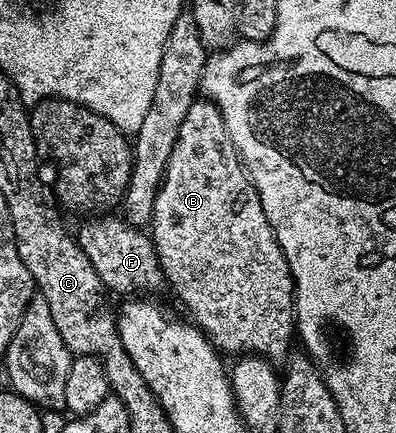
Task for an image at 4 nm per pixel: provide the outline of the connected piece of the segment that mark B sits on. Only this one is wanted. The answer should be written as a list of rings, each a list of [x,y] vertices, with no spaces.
[[[196,99],[185,115],[156,194],[149,235],[155,242],[164,281],[169,288],[171,284],[180,302],[191,311],[190,319],[220,353],[255,353],[272,362],[279,362],[292,351],[291,339],[294,341],[297,333],[295,284],[291,281],[291,271],[275,231],[265,218],[259,191],[239,159],[239,151],[233,146],[233,138],[229,138],[225,118],[221,118],[221,110],[214,100]]]

